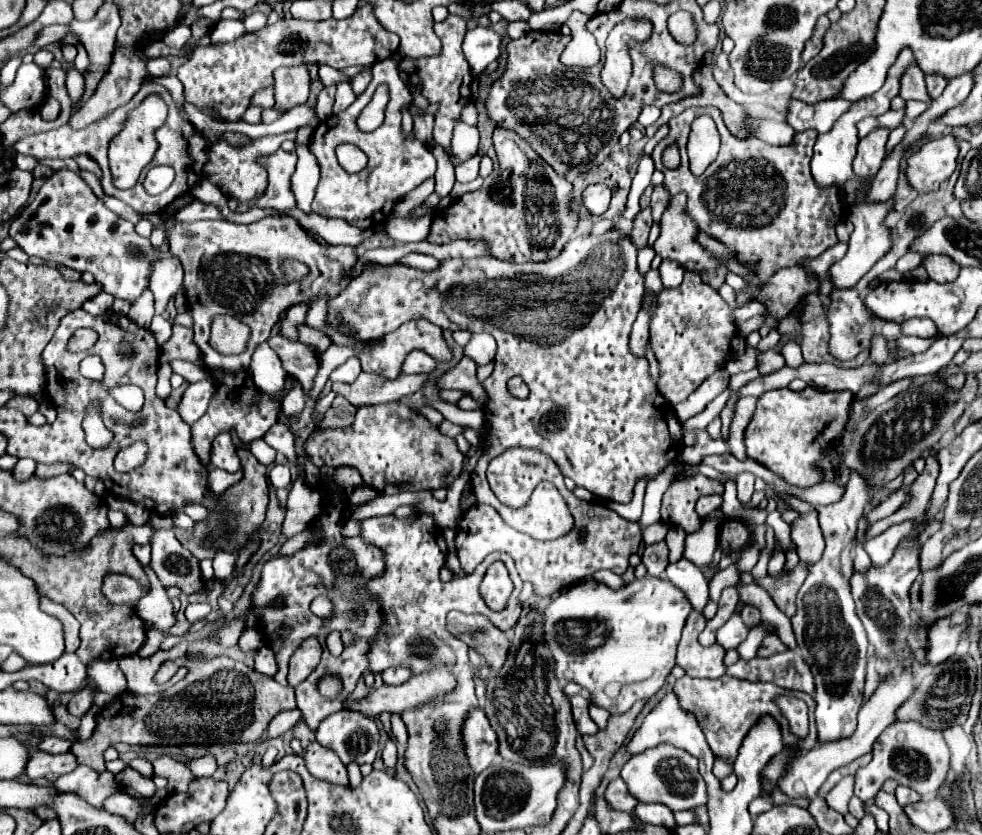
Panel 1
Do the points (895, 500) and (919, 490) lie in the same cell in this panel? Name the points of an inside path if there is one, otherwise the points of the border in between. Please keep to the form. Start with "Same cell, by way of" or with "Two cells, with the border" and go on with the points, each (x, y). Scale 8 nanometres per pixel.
Two cells, with the border (869, 524), (885, 519), (892, 515), (892, 513), (895, 513), (904, 504), (904, 501), (909, 498), (908, 488)

